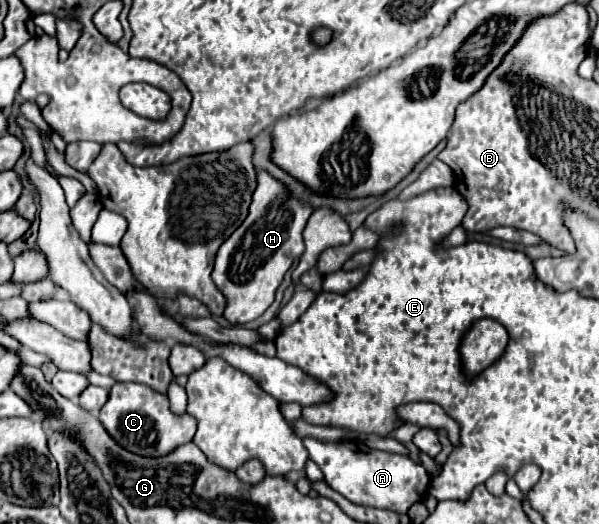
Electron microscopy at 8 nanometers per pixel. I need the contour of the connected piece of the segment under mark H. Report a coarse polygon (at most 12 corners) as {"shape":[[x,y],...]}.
{"shape":[[266,172],[220,246],[230,324],[256,320],[304,254],[308,204]]}

